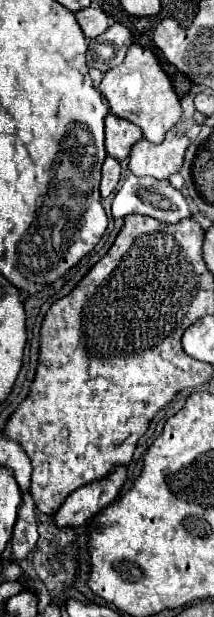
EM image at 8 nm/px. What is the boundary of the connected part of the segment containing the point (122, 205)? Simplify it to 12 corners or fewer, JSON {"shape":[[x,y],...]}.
{"shape":[[135,175],[113,199],[113,217],[149,215],[163,223],[191,217],[169,181]]}

